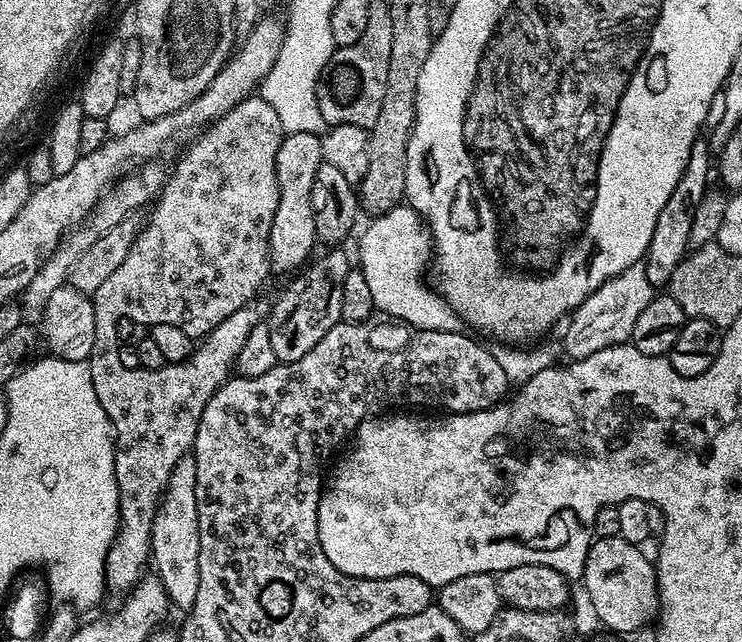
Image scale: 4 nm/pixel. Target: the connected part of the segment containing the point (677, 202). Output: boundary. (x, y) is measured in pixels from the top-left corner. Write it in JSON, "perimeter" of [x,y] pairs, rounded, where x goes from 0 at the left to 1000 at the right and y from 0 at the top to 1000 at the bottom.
{"perimeter":[[[939,215],[930,234],[930,246],[922,260],[919,277],[914,277],[914,290],[908,290],[908,302],[903,302],[903,308],[898,308],[898,321],[892,321],[892,333],[887,333],[887,346],[881,346],[881,364],[876,371],[873,394],[865,407],[871,421],[871,433],[876,433],[876,439],[881,445],[899,444],[906,435],[908,421],[922,407],[930,389],[927,371],[933,335],[941,315],[946,315],[949,301],[956,298],[954,266],[958,262],[961,266],[962,262],[961,245],[958,249],[954,245],[954,237],[957,238],[956,220]]]}

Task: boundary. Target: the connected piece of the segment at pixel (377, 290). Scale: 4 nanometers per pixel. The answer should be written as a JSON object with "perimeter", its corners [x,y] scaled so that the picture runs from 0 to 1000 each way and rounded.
{"perimeter":[[[535,321],[505,338],[500,347],[485,368],[482,416],[488,427],[493,427],[507,486],[569,514],[621,516],[623,500],[612,489],[609,478],[586,447],[571,444],[571,416],[575,411],[578,416],[585,388],[582,364],[566,332],[553,321]]]}

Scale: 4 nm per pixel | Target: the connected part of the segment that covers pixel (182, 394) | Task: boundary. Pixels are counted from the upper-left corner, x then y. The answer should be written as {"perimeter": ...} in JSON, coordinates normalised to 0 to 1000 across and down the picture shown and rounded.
{"perimeter":[[[341,470],[329,480],[315,483],[315,489],[310,489],[310,495],[305,495],[286,517],[274,525],[268,531],[267,540],[260,547],[259,553],[252,555],[245,564],[239,567],[222,565],[213,576],[202,576],[201,573],[186,572],[181,576],[164,570],[164,564],[159,564],[155,551],[146,555],[146,611],[151,618],[144,618],[140,637],[146,646],[146,656],[151,659],[151,676],[156,693],[156,706],[154,707],[154,738],[159,751],[159,769],[162,771],[162,818],[156,821],[156,835],[151,841],[151,849],[146,858],[146,868],[140,877],[140,902],[144,914],[151,916],[160,925],[171,924],[173,917],[195,896],[197,886],[202,879],[202,861],[205,858],[205,815],[210,805],[210,790],[216,787],[216,776],[224,763],[224,751],[229,751],[229,732],[235,732],[235,726],[240,726],[240,720],[247,710],[255,709],[260,702],[264,690],[264,678],[267,676],[267,657],[272,651],[272,639],[278,639],[278,626],[283,626],[283,620],[291,612],[298,601],[310,589],[310,570],[317,569],[321,551],[326,545],[326,539],[332,539],[332,526],[337,520],[337,514],[342,514],[342,508],[353,503],[358,492],[358,480],[350,475],[350,470]]]}

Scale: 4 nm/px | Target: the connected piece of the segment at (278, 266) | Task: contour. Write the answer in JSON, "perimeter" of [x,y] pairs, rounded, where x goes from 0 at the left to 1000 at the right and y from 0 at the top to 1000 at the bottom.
{"perimeter":[[[389,206],[384,210],[380,227],[375,227],[372,248],[375,327],[369,327],[369,346],[364,352],[361,385],[361,408],[368,425],[398,425],[406,414],[416,410],[422,397],[420,385],[427,385],[423,321],[418,321],[418,294],[423,291],[423,271],[429,271],[429,259],[437,248],[431,221],[433,213],[423,209]]]}

